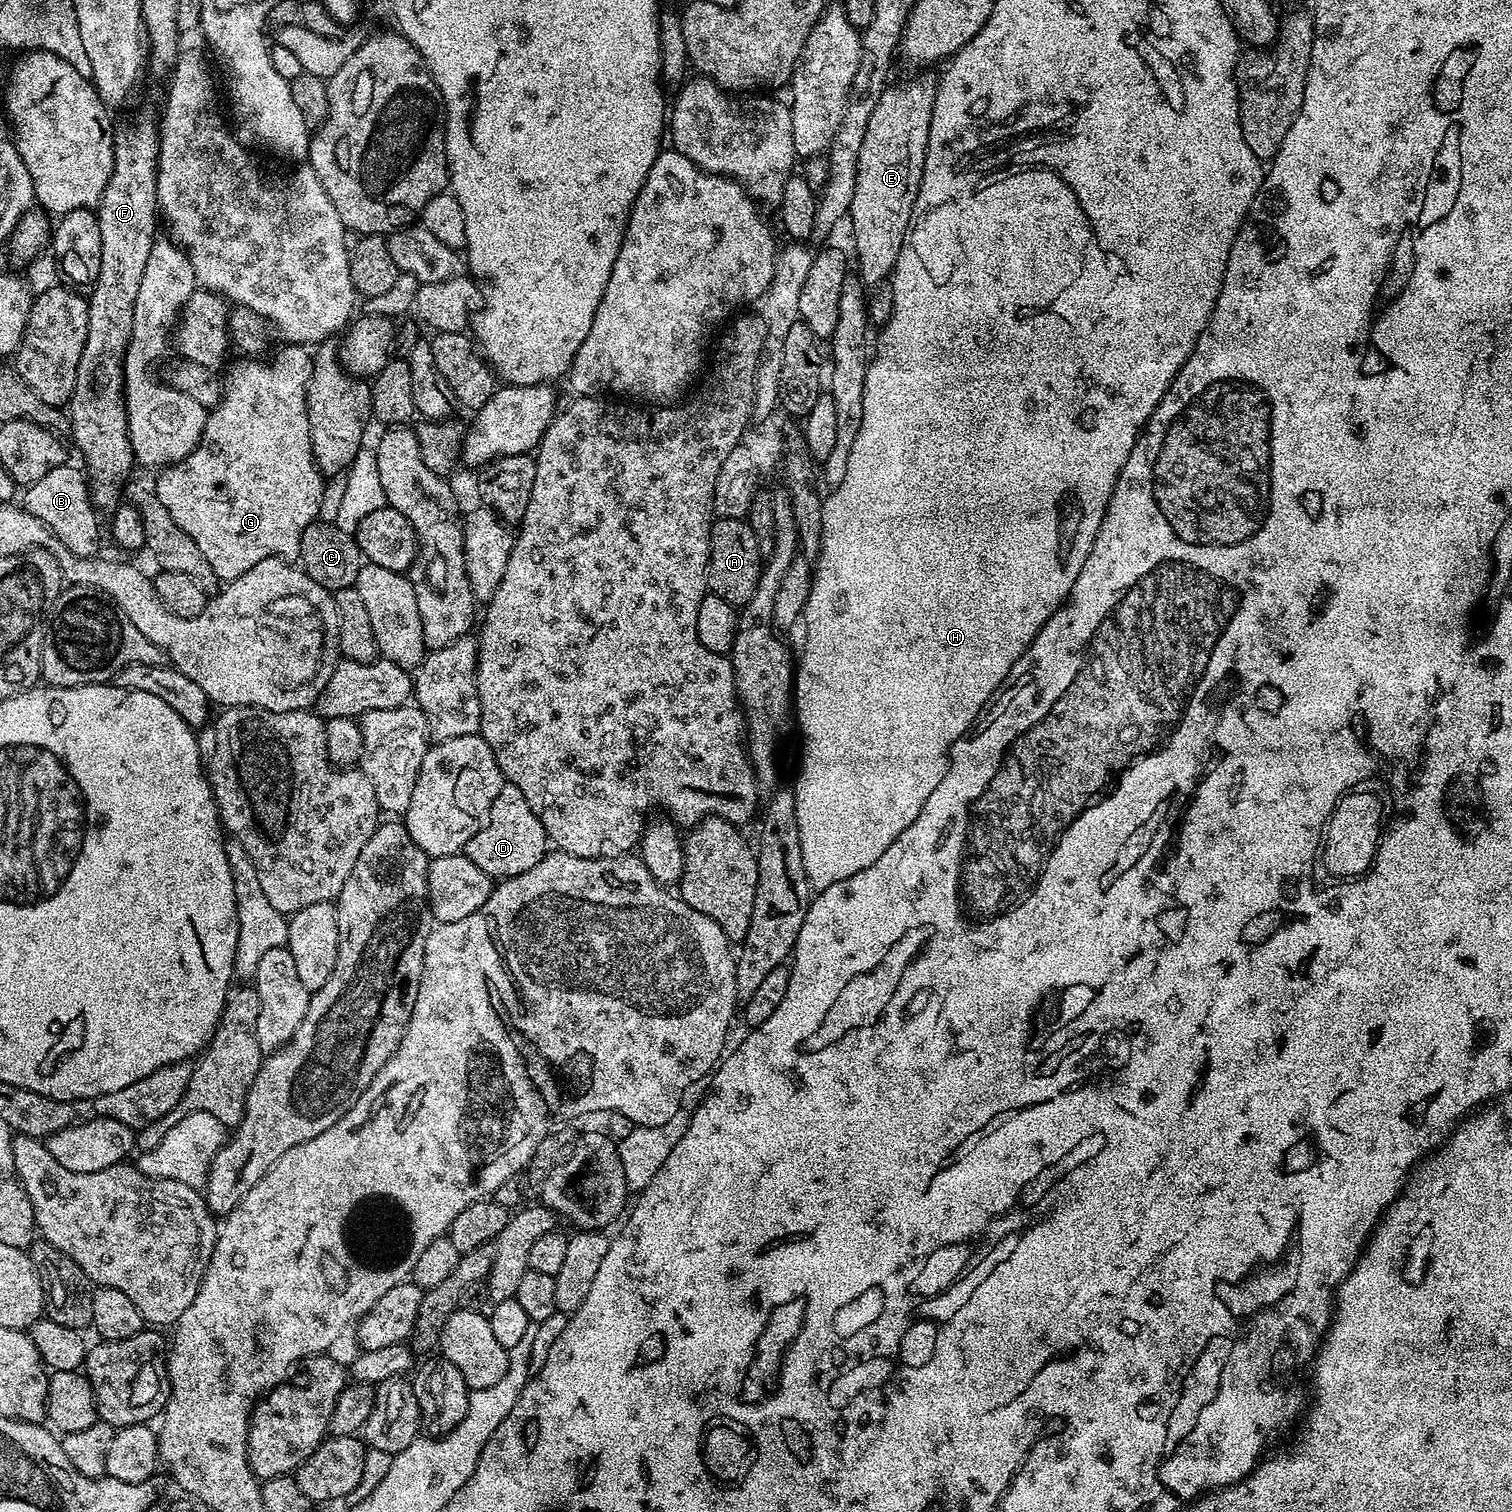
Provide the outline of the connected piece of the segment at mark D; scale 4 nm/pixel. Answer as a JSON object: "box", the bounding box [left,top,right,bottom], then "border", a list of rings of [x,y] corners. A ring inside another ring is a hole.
{"box":[462,782,549,878],"border":[[[505,782],[501,793],[494,798],[488,824],[482,826],[482,830],[466,842],[462,852],[487,876],[507,878],[526,874],[534,866],[538,866],[549,848],[548,831],[542,826],[538,814],[530,810],[530,802],[526,802],[526,797],[522,790],[518,790],[518,786]]]}

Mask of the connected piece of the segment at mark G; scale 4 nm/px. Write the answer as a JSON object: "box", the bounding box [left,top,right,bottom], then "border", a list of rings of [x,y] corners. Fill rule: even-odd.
{"box":[155,344,326,582],"border":[[[290,344],[281,349],[281,352],[269,364],[260,364],[264,362],[256,358],[240,358],[232,369],[231,367],[227,369],[228,377],[225,375],[222,380],[224,396],[220,399],[219,406],[208,412],[208,421],[202,430],[200,445],[186,459],[179,460],[178,463],[163,469],[155,477],[156,495],[169,510],[174,522],[198,544],[198,549],[202,550],[203,557],[210,562],[220,582],[227,582],[246,574],[246,570],[250,570],[250,566],[258,566],[262,558],[279,556],[281,560],[295,561],[300,555],[302,530],[306,530],[306,526],[310,526],[312,521],[321,515],[320,507],[324,504],[326,477],[316,465],[316,459],[312,453],[310,422],[308,421],[308,383],[312,373],[313,353],[307,347],[298,344]]]}

